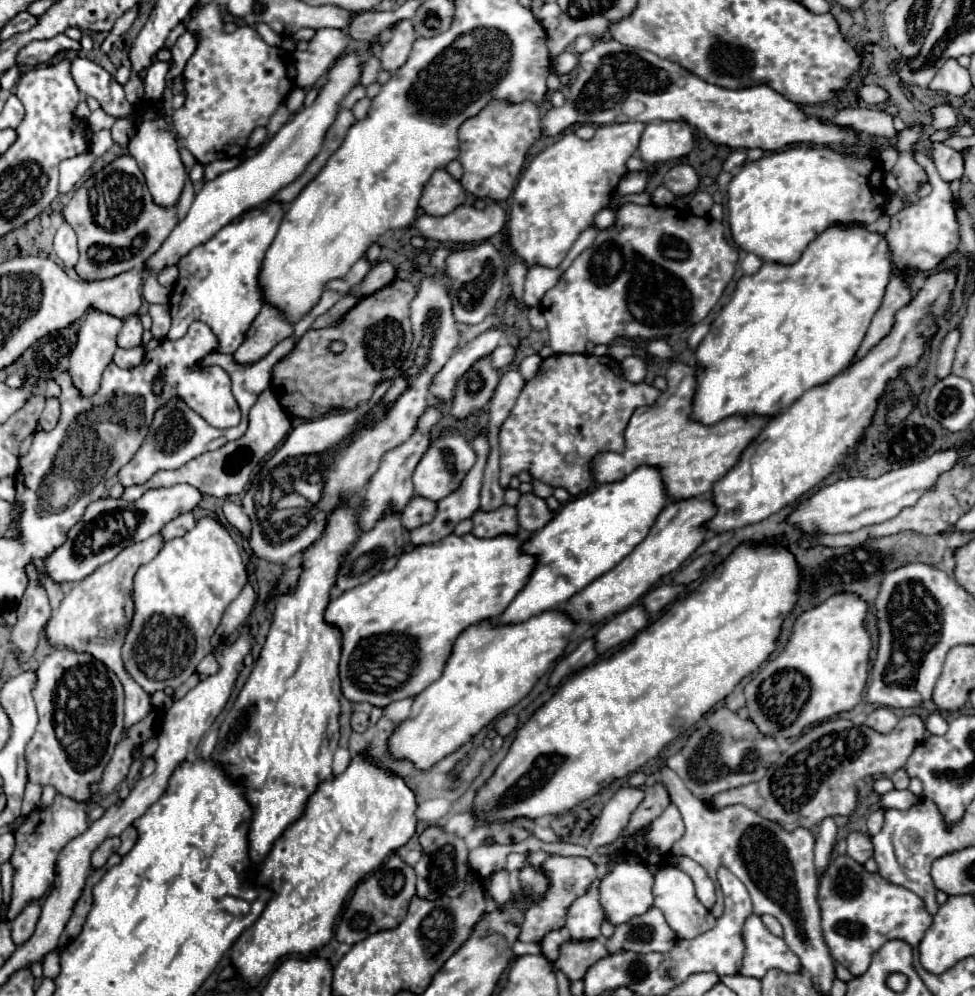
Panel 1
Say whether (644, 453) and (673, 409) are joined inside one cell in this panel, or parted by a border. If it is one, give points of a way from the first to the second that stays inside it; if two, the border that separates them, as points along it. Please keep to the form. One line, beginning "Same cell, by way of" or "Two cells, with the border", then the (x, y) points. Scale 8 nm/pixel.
Same cell, by way of (634, 439)

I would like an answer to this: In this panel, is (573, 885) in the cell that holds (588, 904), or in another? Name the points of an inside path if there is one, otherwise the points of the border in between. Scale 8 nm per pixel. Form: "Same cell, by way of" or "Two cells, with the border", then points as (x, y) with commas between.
Two cells, with the border (564, 927), (566, 914), (572, 902), (586, 894), (591, 883), (594, 883), (595, 879), (600, 878)

